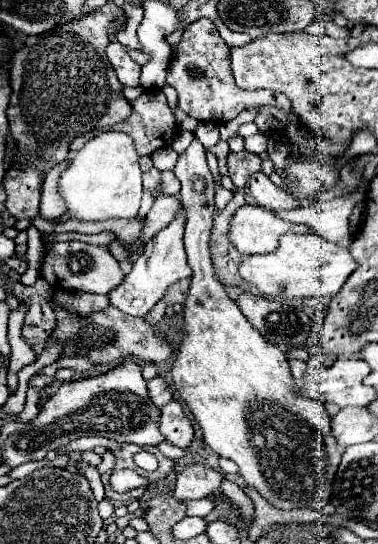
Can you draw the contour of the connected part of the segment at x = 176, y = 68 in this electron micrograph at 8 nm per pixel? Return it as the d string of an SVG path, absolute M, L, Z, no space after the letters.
M199 19L185 29L181 43L175 49L175 55L169 63L167 83L177 91L179 109L183 109L189 117L195 117L197 121L211 121L223 125L235 119L243 109L273 105L287 115L289 123L299 123L299 117L295 117L295 111L291 109L291 101L283 93L267 91L267 89L243 91L235 85L231 65L229 65L229 47L221 39L211 19Z

